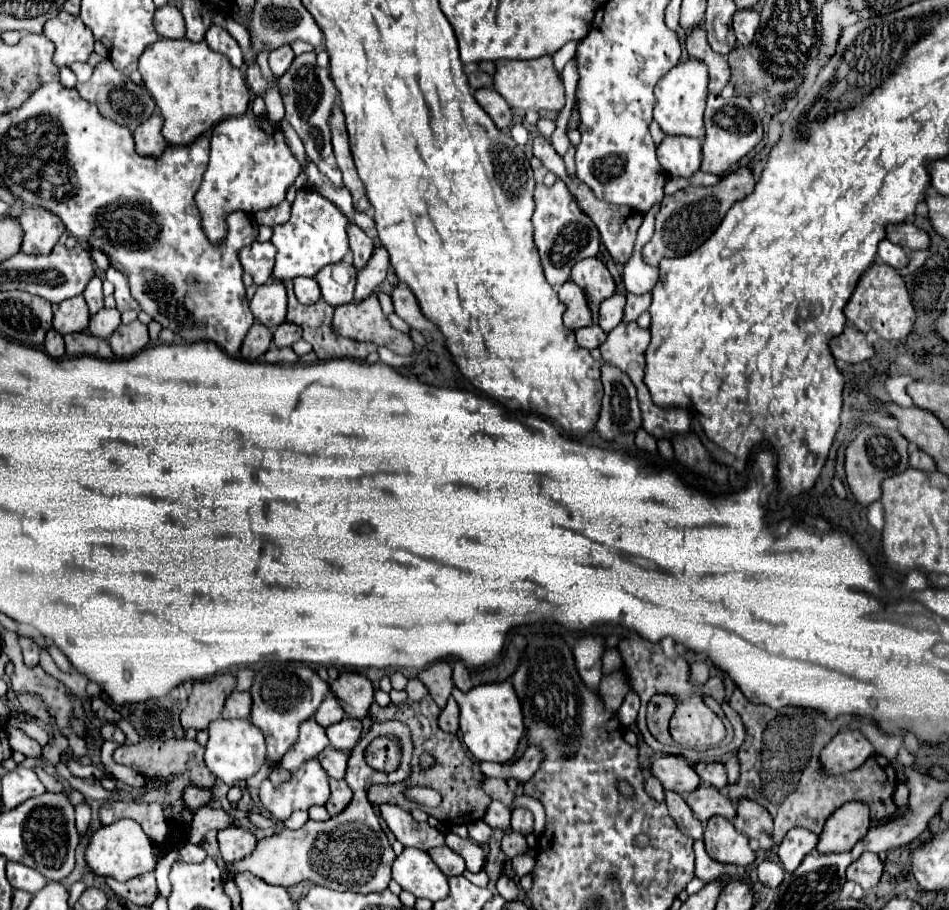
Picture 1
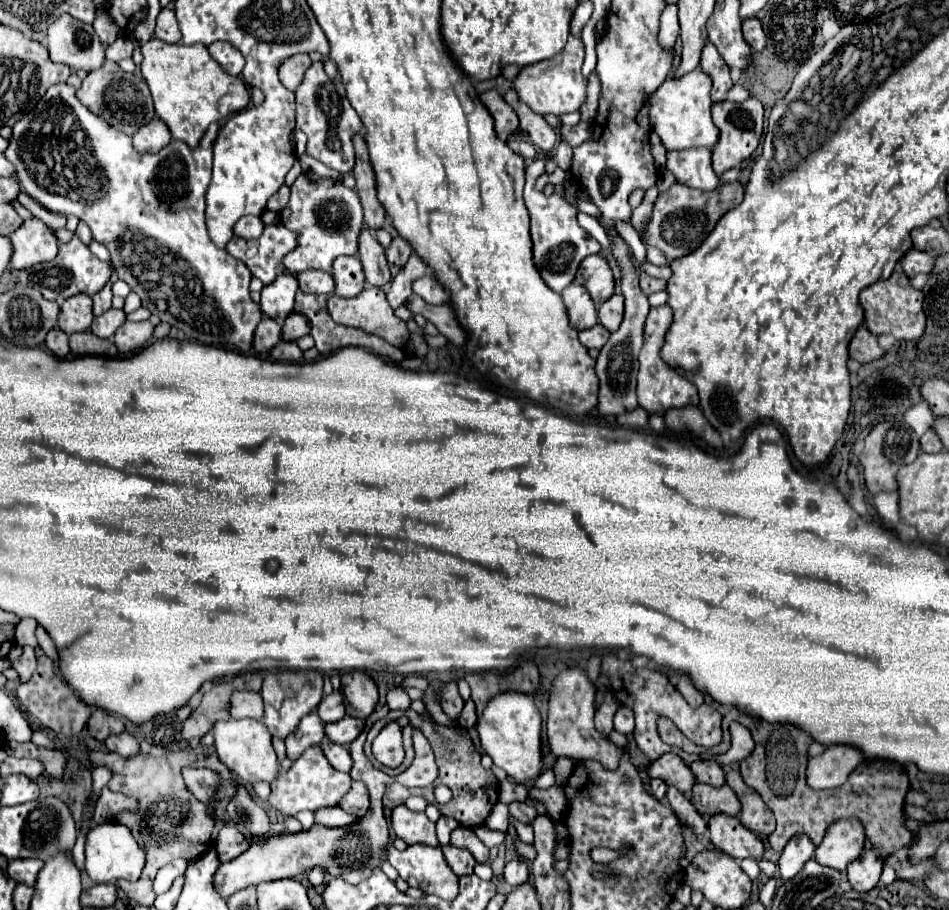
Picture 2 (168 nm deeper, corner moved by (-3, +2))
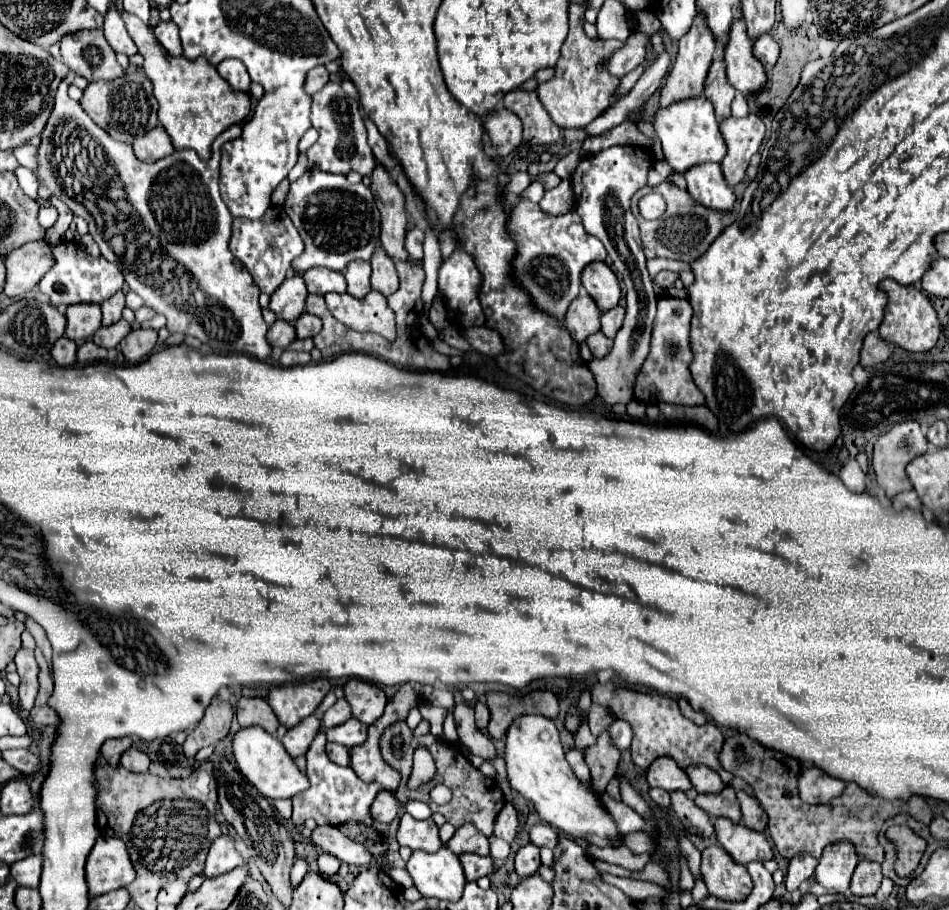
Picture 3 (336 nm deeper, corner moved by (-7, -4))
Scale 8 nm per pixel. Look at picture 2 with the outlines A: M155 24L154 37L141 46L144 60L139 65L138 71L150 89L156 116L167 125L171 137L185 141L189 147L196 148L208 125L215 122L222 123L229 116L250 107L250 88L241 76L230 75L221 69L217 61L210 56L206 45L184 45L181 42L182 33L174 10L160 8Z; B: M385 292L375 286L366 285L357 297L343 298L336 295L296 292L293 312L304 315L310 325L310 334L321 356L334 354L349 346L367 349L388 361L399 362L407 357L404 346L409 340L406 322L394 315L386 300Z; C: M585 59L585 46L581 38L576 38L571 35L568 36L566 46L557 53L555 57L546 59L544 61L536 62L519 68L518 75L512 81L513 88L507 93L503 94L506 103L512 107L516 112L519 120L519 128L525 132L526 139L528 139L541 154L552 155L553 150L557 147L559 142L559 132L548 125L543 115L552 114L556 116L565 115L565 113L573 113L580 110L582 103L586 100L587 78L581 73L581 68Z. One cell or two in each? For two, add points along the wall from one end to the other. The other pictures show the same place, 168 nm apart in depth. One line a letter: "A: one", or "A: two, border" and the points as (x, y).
A: two, border (154, 36), (166, 42), (180, 42)
B: two, border (327, 296), (327, 311), (336, 322), (365, 329), (393, 346), (403, 348)
C: two, border (513, 88), (517, 96), (525, 104), (542, 115)

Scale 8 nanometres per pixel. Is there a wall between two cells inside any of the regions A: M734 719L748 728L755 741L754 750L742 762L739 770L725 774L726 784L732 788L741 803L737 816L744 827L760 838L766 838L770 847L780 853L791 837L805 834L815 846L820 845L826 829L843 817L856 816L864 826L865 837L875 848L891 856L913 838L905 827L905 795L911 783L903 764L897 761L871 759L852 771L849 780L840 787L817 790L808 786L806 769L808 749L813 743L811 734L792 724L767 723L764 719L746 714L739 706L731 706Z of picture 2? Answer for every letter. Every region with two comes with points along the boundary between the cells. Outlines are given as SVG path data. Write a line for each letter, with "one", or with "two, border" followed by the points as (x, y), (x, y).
A: two, border (739, 769), (741, 778), (772, 812), (775, 826), (767, 837)

